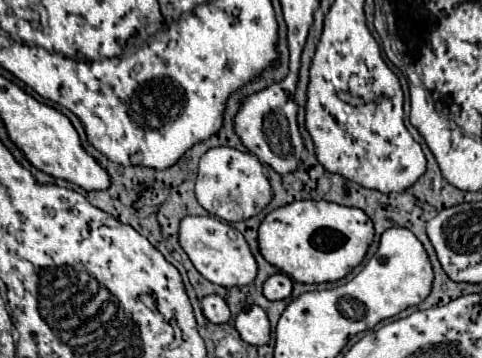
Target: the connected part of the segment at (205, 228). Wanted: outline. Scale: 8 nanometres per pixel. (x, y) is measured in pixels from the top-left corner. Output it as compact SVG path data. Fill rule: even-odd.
M210 215L206 217L186 217L180 223L180 245L188 253L194 267L212 283L222 287L250 285L256 279L258 265L256 259L238 229L218 221Z

